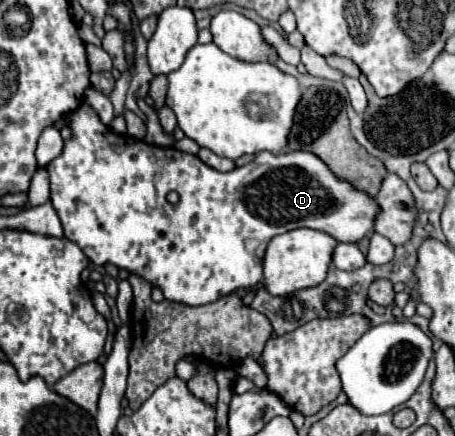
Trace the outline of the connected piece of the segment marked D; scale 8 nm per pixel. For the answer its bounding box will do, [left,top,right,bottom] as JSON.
[45,103,381,305]

